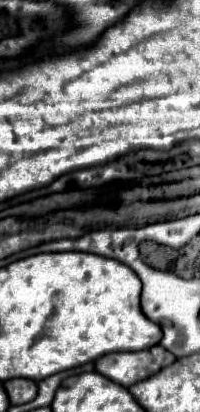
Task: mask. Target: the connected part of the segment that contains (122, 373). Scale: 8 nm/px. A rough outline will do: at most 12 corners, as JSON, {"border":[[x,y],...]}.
{"border":[[160,344],[96,360],[102,376],[132,386],[176,358]]}

